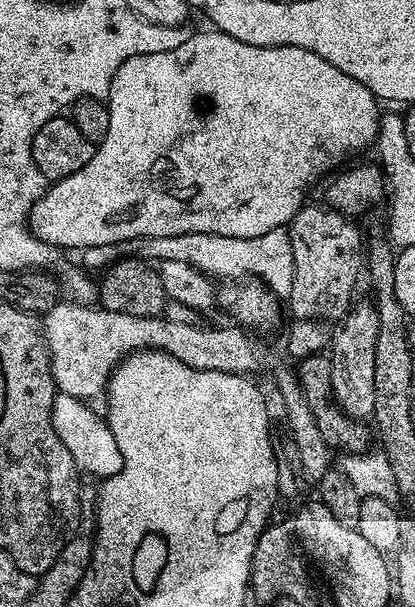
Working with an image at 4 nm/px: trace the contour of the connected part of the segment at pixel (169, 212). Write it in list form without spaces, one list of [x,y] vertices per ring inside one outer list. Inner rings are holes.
[[[206,28],[203,34],[197,32],[191,33],[188,40],[184,40],[184,44],[180,44],[180,48],[172,48],[168,52],[152,52],[151,54],[141,54],[140,56],[132,56],[128,60],[124,60],[124,64],[120,64],[120,68],[116,72],[116,76],[112,76],[112,84],[110,85],[110,96],[108,99],[110,107],[110,115],[108,116],[108,136],[104,136],[104,140],[97,143],[92,160],[88,160],[88,164],[84,164],[84,168],[80,168],[80,172],[72,172],[72,176],[64,176],[57,179],[47,189],[46,193],[34,201],[34,207],[30,209],[30,217],[28,225],[30,231],[38,237],[41,242],[46,242],[49,246],[55,248],[63,248],[67,246],[70,250],[81,252],[87,250],[90,246],[103,246],[104,244],[116,244],[117,242],[128,242],[134,238],[155,238],[156,236],[184,236],[185,234],[215,234],[216,236],[224,236],[225,238],[255,238],[256,236],[264,236],[264,232],[272,232],[273,230],[281,230],[289,227],[290,222],[296,216],[296,212],[302,209],[307,201],[306,193],[310,190],[310,185],[317,178],[325,176],[329,170],[337,171],[343,165],[349,154],[354,154],[357,150],[362,150],[366,145],[373,143],[378,136],[378,123],[380,121],[379,99],[375,98],[372,92],[368,92],[368,88],[364,88],[364,84],[360,84],[360,80],[352,80],[352,76],[348,76],[348,72],[340,72],[340,68],[336,68],[332,64],[328,64],[328,60],[324,60],[320,56],[316,56],[316,52],[308,52],[308,48],[300,48],[299,46],[253,46],[252,44],[244,44],[240,40],[236,40],[232,36],[228,36],[223,30]]]

